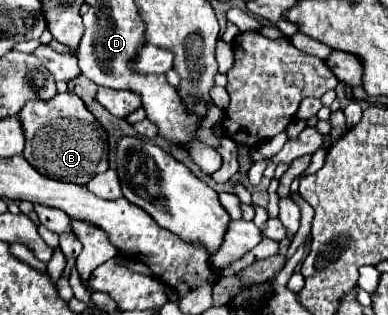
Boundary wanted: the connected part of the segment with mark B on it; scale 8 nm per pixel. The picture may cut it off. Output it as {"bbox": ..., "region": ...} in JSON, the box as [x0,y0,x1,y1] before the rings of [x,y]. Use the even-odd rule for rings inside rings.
{"bbox":[19,92,109,186],"region":[[[73,92],[57,94],[47,102],[29,100],[19,112],[19,120],[25,130],[23,154],[29,158],[27,162],[43,176],[85,186],[93,176],[109,168],[107,132],[87,110],[83,100]]]}

